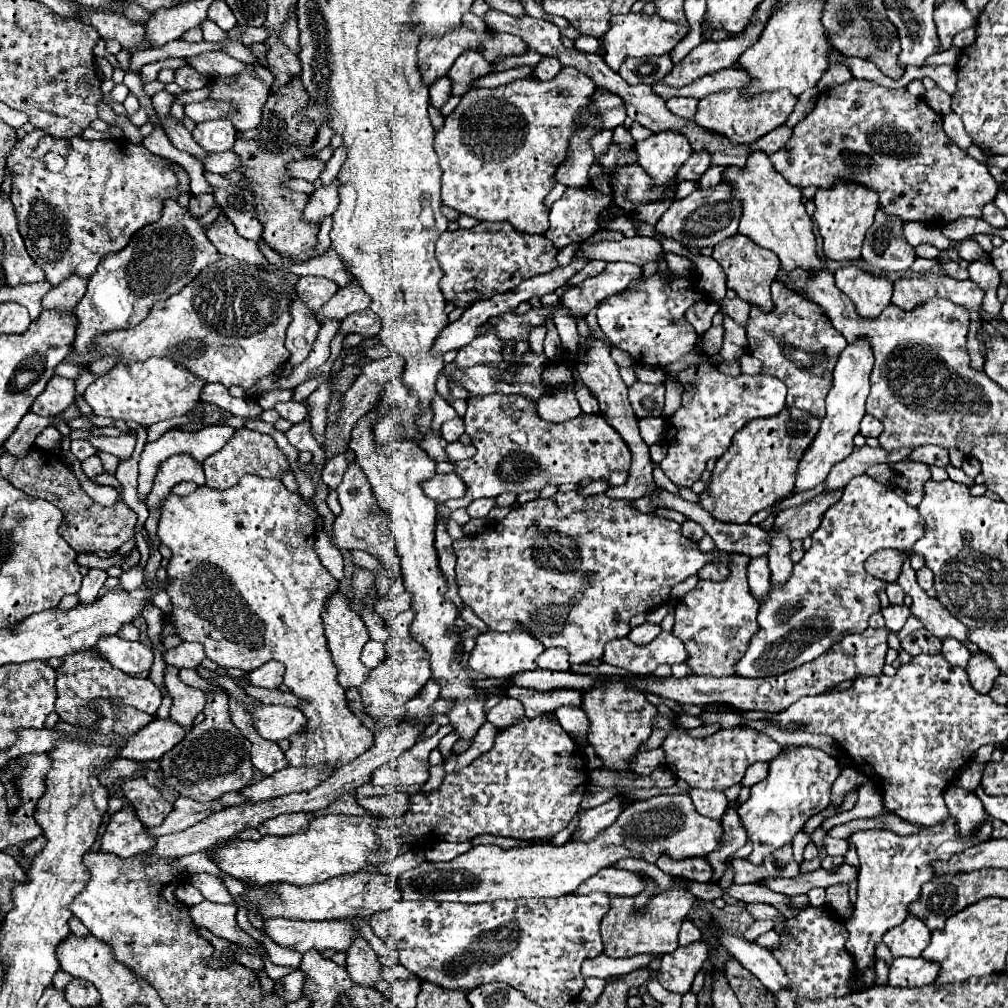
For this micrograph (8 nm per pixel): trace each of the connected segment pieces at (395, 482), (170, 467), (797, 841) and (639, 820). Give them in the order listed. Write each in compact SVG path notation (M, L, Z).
M376 405L362 419L358 419L352 429L350 449L356 453L356 463L362 467L368 483L372 485L372 491L378 503L390 513L390 517L392 517L392 507L406 507L398 511L398 515L392 519L392 527L394 527L398 555L402 559L404 585L406 585L406 591L414 593L412 609L416 611L416 619L412 623L412 635L430 653L432 675L436 677L436 681L440 681L440 687L442 687L440 695L454 699L452 713L448 713L450 723L456 727L456 733L460 735L460 739L472 741L478 729L486 723L486 711L484 711L486 697L480 697L484 693L482 689L472 687L468 669L460 665L460 659L454 653L458 635L448 633L448 629L454 627L454 619L458 617L458 611L450 601L444 599L446 581L438 569L438 557L434 549L434 527L438 519L436 503L430 497L424 497L424 491L420 489L420 481L434 475L436 463L426 455L424 449L420 449L414 441L408 441L404 437L402 421L398 421L398 429L392 441L384 445L376 445L374 425L386 413L388 413L388 405Z
M186 453L174 455L168 461L164 461L164 465L160 465L160 473L156 475L154 487L146 499L146 505L150 511L150 517L146 521L146 531L148 531L150 541L154 543L150 549L154 553L158 553L158 549L160 549L160 539L156 535L158 505L164 501L164 497L170 493L170 489L182 481L194 481L194 483L204 485L204 469L202 469L200 461L196 461L194 457L190 457Z
M804 831L798 832L792 841L793 856L798 863L804 861L803 852L805 846L811 841L810 836L804 833Z
M688 793L656 795L634 801L624 813L596 839L568 841L564 845L532 845L502 849L498 845L478 845L468 853L448 861L424 861L412 871L400 875L402 899L434 899L456 903L484 903L494 899L530 899L530 897L564 897L574 893L586 879L604 867L614 867L620 859L634 857L656 863L662 855L670 859L706 857L722 845L724 829L720 821L700 815Z

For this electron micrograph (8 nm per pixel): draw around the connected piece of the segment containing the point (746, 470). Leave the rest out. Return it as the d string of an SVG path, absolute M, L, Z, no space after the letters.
M784 407L774 417L752 419L736 433L730 449L716 461L710 489L700 495L700 507L724 523L748 523L754 513L772 507L774 501L780 501L794 489L798 463L818 429L820 417L792 407Z

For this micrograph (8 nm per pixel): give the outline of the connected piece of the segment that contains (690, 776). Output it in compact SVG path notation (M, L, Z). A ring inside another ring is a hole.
M656 715L652 721L652 727L668 731L664 743L660 745L664 749L666 767L676 777L684 779L690 787L698 787L698 789L724 791L742 781L748 765L756 761L772 761L782 751L782 747L774 739L746 726L722 729L707 736L706 739L696 739L684 727L680 727L678 715L672 715L672 717Z

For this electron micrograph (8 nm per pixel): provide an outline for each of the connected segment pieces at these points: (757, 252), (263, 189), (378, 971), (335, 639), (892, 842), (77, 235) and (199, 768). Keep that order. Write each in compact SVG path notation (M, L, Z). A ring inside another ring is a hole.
M736 233L736 235L724 239L720 245L716 245L712 257L724 267L724 271L728 275L728 281L726 281L728 289L734 289L740 299L744 299L752 305L760 305L760 309L764 309L764 311L772 309L770 285L776 279L776 273L780 267L778 257L772 251L768 251L768 249L756 245L752 239Z
M242 133L236 135L234 147L232 151L240 157L240 167L238 173L244 175L244 179L250 183L248 189L252 191L252 195L256 197L256 215L258 221L262 223L264 231L262 231L262 239L282 257L290 257L296 263L308 261L312 257L318 257L318 225L306 223L302 221L302 211L308 203L308 195L306 193L298 193L298 191L290 191L284 189L282 183L290 181L292 177L288 175L288 165L292 161L300 161L300 159L308 159L310 155L306 151L302 151L296 145L284 145L278 151L262 151L258 149L258 143L254 139L244 139Z
M356 935L352 945L346 949L346 971L352 981L364 987L374 987L382 979L382 965L378 963L378 955L362 935Z
M336 591L336 593L332 593L328 597L326 611L324 611L324 629L326 629L326 639L328 639L328 647L332 651L334 665L338 667L338 681L340 681L340 685L344 689L362 685L364 683L364 677L368 677L368 673L370 673L364 667L364 663L360 661L362 647L368 641L368 631L366 631L366 625L360 619L360 615L352 609L350 599L344 597L340 591Z
M948 815L942 823L920 829L914 835L896 835L892 831L858 831L850 839L854 841L860 857L858 873L858 899L854 903L852 917L844 923L848 931L846 951L854 959L856 975L862 975L864 969L874 967L876 945L882 943L882 937L892 927L900 925L908 917L908 905L920 897L920 887L934 877L934 861L948 861L950 857L962 853L968 847L984 843L992 837L992 819L986 817L972 837L962 837L954 815Z
M40 129L18 139L6 157L6 169L12 173L10 201L16 209L18 229L24 237L26 251L44 271L46 281L60 285L60 281L72 273L90 277L104 255L124 249L136 231L144 225L156 223L162 215L164 201L180 195L178 177L172 167L174 161L152 155L142 143L134 145L126 139L56 139Z
M206 693L204 715L206 719L200 725L194 725L178 745L160 757L166 785L170 785L178 795L194 801L214 801L224 793L240 791L254 775L250 763L250 741L246 741L230 721L224 693Z

